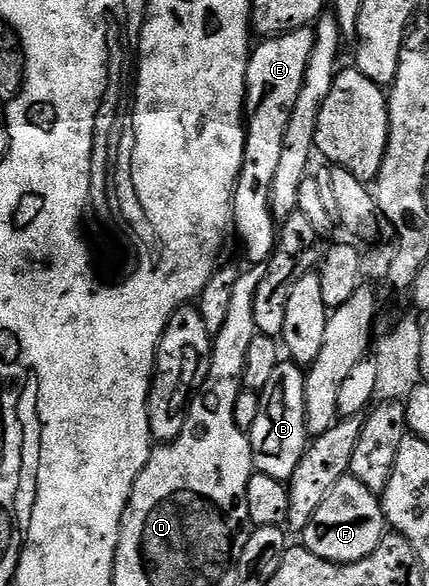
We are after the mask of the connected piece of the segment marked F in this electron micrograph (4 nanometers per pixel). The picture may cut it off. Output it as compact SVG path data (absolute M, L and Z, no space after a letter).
M347 474L334 483L322 504L302 529L303 547L309 548L318 558L335 564L353 564L378 550L386 535L386 521L381 497L366 490L358 478Z

